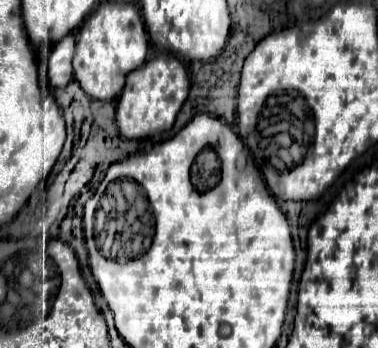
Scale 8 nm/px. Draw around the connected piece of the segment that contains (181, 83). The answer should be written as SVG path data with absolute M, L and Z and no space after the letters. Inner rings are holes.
M162 56L148 60L128 74L126 86L118 100L116 120L124 138L146 138L156 132L170 130L178 110L182 108L190 90L190 76L186 66L176 56Z

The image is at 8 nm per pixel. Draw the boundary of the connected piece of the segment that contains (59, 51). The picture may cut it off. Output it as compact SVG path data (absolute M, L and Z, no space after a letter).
M68 34L64 36L64 40L60 40L52 48L52 54L48 60L48 78L50 78L52 88L62 88L72 80L74 46L76 46L76 38L74 34Z

